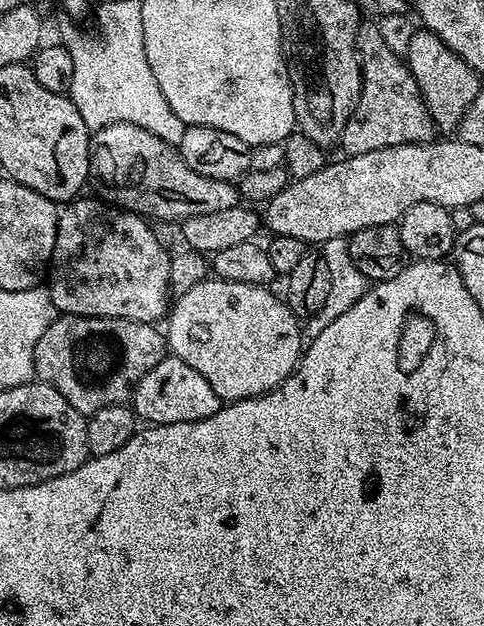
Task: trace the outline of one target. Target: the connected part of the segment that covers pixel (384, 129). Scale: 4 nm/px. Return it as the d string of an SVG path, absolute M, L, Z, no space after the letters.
M360 22L357 29L355 52L359 55L359 67L363 70L363 84L355 112L343 130L341 147L347 155L360 155L393 145L432 142L437 128L413 73L401 56L385 45L378 22L369 22L372 23Z

